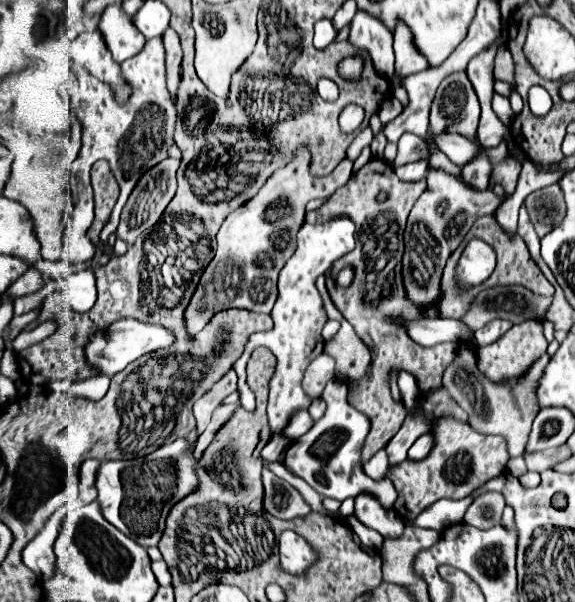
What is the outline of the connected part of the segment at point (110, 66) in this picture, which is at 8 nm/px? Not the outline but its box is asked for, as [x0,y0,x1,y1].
[72,29,132,103]

